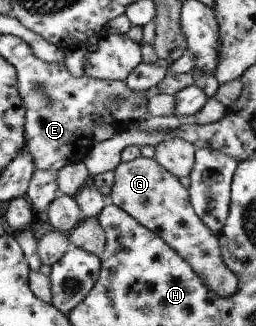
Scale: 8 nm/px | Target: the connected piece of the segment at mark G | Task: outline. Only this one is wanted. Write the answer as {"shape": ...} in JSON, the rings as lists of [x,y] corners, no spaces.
{"shape":[[[141,156],[133,161],[122,162],[113,170],[115,180],[110,195],[111,203],[167,242],[185,262],[191,264],[195,274],[199,274],[199,278],[203,278],[213,292],[223,298],[235,294],[237,282],[229,282],[233,280],[233,272],[229,272],[223,264],[218,234],[207,228],[205,222],[197,216],[191,206],[188,189],[179,178],[164,170],[154,159]]]}

